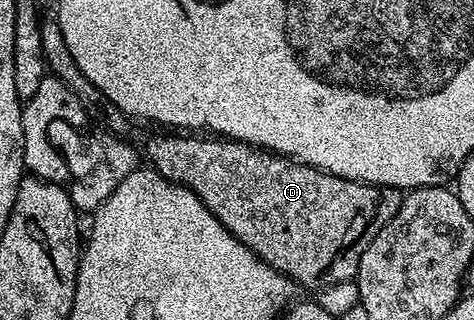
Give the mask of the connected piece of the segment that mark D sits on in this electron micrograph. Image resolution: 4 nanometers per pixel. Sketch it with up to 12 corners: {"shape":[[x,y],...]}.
{"shape":[[150,136],[295,285],[353,281],[403,193],[239,140]]}

